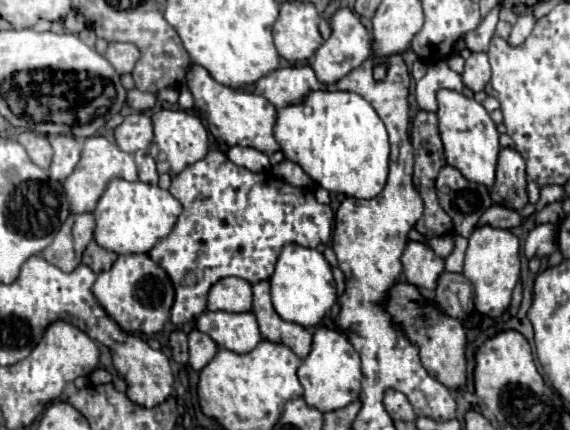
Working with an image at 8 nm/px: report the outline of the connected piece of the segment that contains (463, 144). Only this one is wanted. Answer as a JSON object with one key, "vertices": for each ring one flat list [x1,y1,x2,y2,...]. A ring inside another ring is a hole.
{"vertices":[[447,88,437,92,437,106,439,106,437,108,439,132,445,146,447,164,455,166,463,176,469,176,469,180,477,180,479,184,491,188,495,180,495,166,501,146,499,146,499,132,489,112,475,98,467,98,465,94]]}

